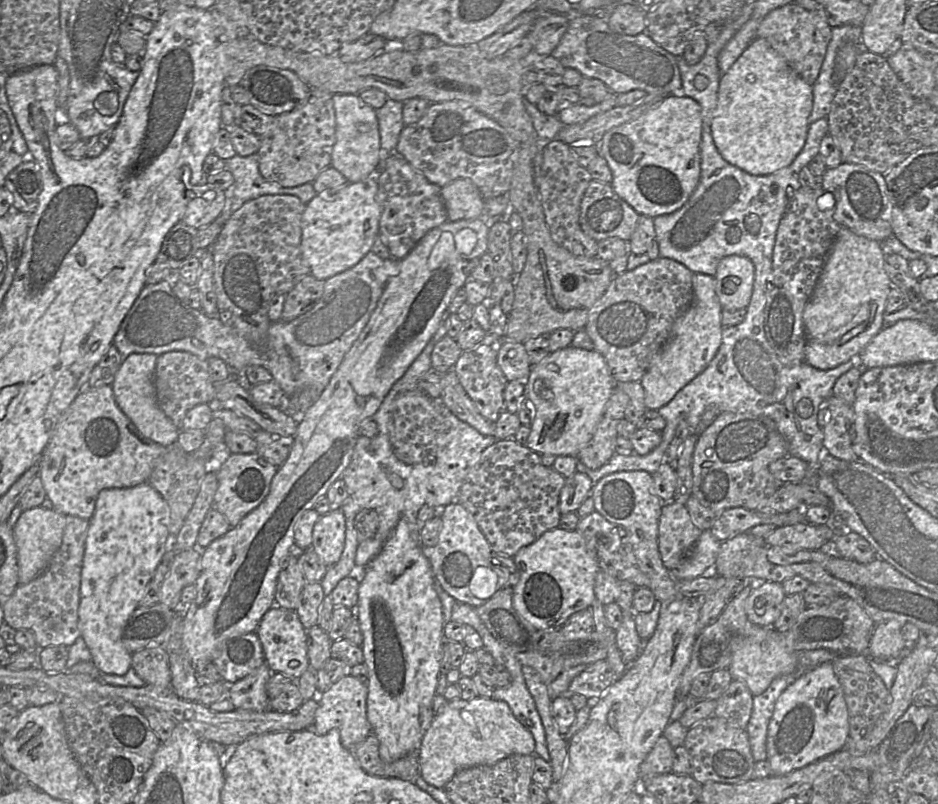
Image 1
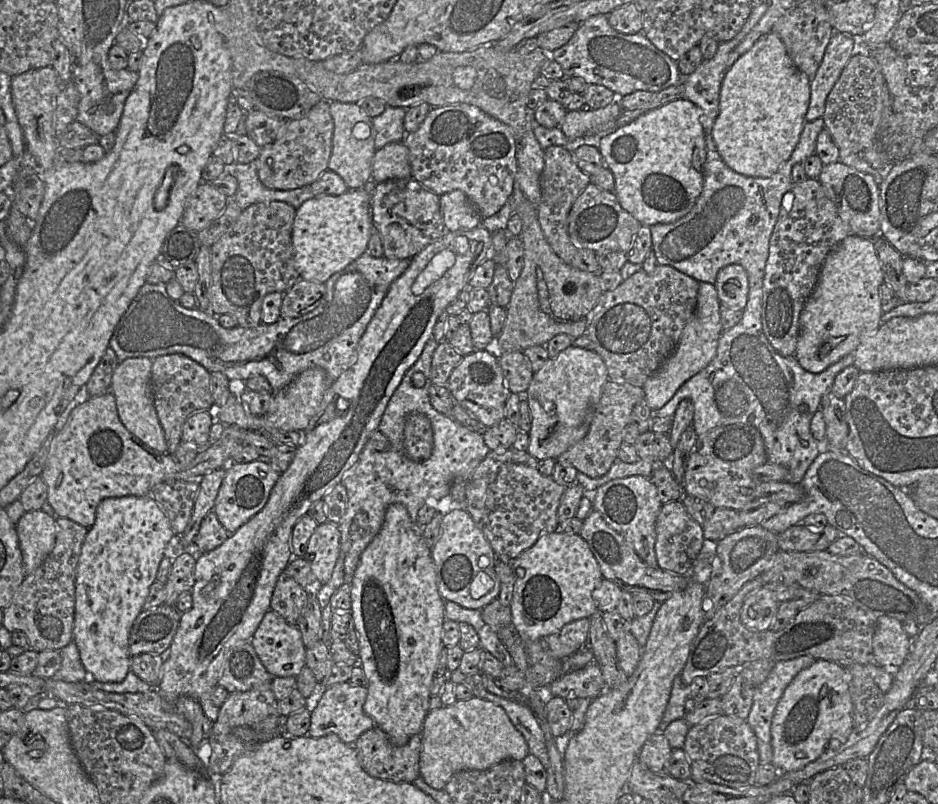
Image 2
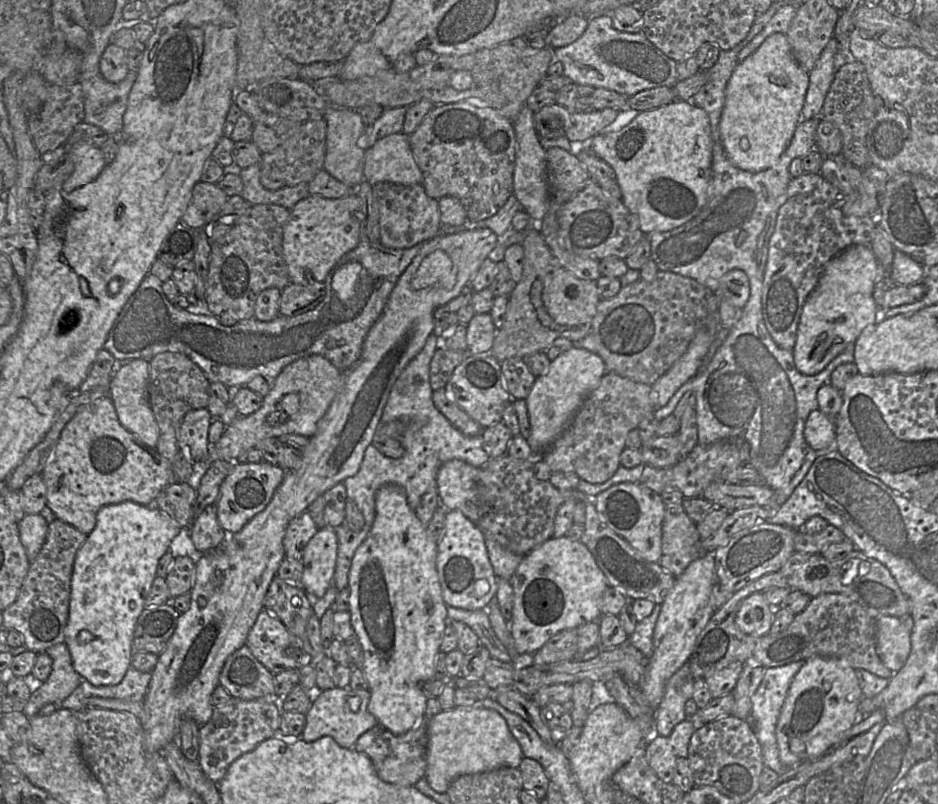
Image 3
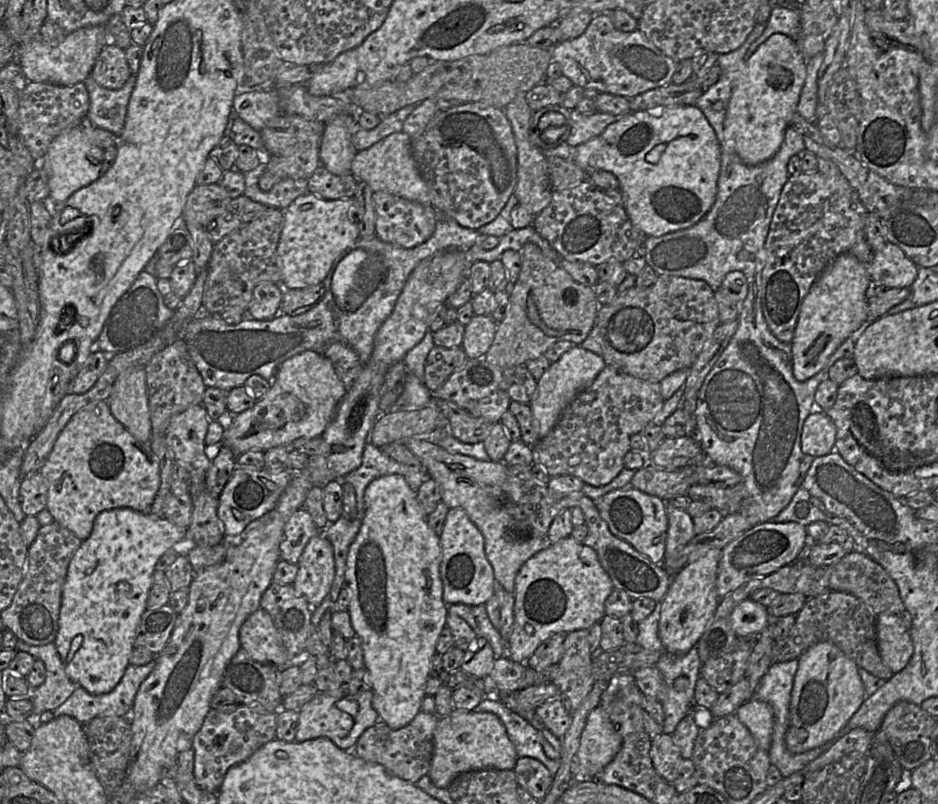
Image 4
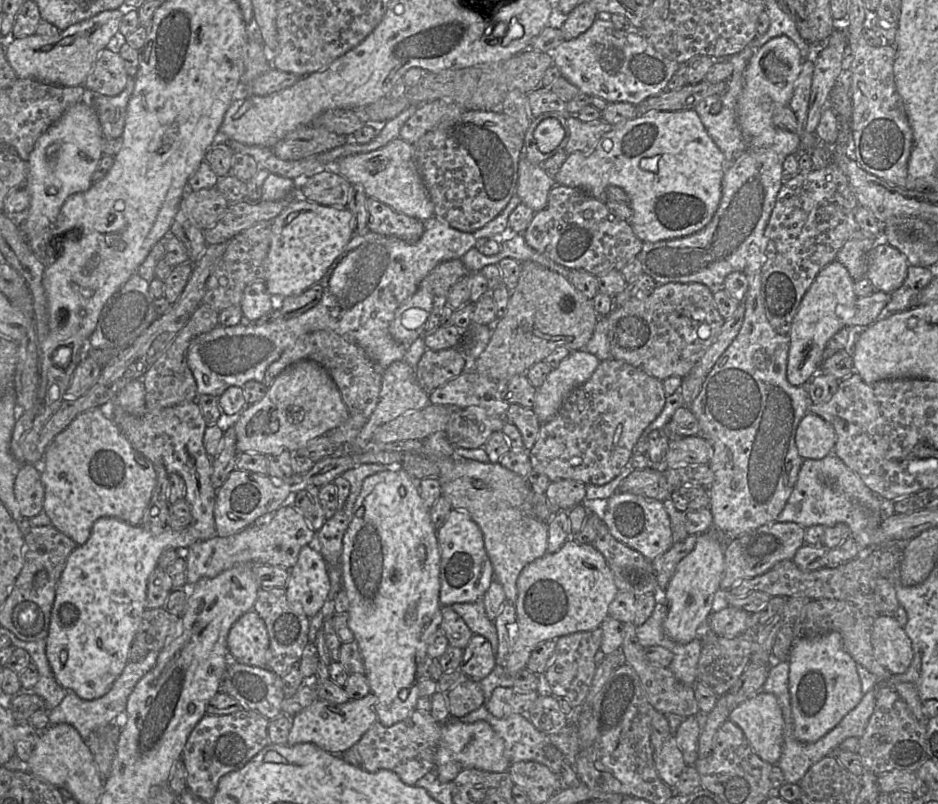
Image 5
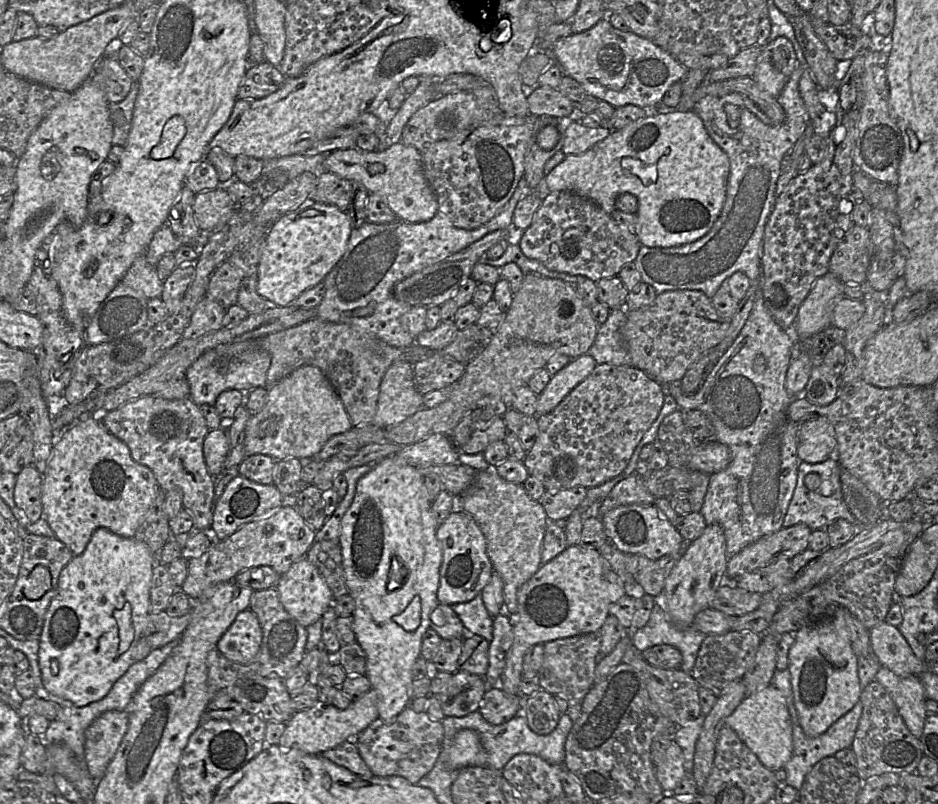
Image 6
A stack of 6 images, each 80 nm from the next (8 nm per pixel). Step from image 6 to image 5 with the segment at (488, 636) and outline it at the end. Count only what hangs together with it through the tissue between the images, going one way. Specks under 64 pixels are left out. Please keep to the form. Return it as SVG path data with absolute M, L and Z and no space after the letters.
M483 597L475 602L455 603L451 607L462 617L473 634L482 635L490 642L495 655L498 649L497 631L494 622L486 614Z

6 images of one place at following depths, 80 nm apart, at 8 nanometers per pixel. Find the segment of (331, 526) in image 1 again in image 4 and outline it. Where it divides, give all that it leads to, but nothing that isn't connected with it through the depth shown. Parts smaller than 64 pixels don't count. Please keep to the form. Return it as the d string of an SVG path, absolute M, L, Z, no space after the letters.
M320 530L309 540L299 558L293 587L312 608L316 608L329 594L334 575L333 546Z

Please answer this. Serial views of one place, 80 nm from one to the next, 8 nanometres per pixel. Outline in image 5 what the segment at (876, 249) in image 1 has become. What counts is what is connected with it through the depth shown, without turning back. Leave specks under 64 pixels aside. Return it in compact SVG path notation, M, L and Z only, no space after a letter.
M834 260L816 276L807 290L794 317L790 331L787 379L793 386L802 386L820 372L822 356L828 341L845 327L842 316L853 315L858 299L854 292L856 281L848 270Z

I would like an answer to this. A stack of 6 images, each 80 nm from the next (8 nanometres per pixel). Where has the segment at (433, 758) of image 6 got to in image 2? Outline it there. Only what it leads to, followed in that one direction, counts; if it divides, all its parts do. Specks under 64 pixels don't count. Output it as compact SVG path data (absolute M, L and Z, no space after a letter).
M375 726L362 734L354 743L354 747L363 770L371 777L396 783L413 783L420 776L421 733L413 735L407 744L395 746L387 734Z

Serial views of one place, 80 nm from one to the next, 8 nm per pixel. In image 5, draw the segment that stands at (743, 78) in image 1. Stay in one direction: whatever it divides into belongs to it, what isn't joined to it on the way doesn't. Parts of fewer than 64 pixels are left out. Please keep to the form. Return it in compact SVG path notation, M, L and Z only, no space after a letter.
M786 35L774 37L755 50L746 66L744 86L736 108L738 125L749 145L764 147L772 144L776 132L774 110L788 106L803 61L798 47Z

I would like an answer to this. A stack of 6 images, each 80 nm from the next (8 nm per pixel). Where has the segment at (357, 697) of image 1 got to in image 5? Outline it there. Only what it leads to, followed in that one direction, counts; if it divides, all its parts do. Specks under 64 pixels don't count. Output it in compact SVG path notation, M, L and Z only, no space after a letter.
M369 693L362 699L349 700L343 704L316 699L310 706L292 717L292 728L287 745L311 743L334 755L353 748L363 734L378 720L375 711L376 696Z

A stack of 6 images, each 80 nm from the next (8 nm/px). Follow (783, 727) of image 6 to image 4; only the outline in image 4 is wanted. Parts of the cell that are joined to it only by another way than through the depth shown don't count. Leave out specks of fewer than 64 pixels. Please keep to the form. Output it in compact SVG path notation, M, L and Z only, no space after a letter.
M752 698L741 705L735 715L747 727L758 747L768 752L774 727L774 712L771 706Z

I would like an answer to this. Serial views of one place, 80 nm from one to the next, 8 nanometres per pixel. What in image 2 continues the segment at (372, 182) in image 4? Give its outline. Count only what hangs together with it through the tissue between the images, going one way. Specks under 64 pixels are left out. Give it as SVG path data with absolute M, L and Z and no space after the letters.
M403 142L389 143L376 150L371 174L371 179L375 183L411 177L409 151Z

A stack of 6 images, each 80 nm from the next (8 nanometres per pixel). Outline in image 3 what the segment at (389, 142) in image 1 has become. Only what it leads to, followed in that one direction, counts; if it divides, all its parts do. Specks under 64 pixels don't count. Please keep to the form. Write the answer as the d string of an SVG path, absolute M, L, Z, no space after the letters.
M407 107L385 109L380 118L365 128L364 134L358 140L358 146L367 150L382 138L403 133L406 111Z

